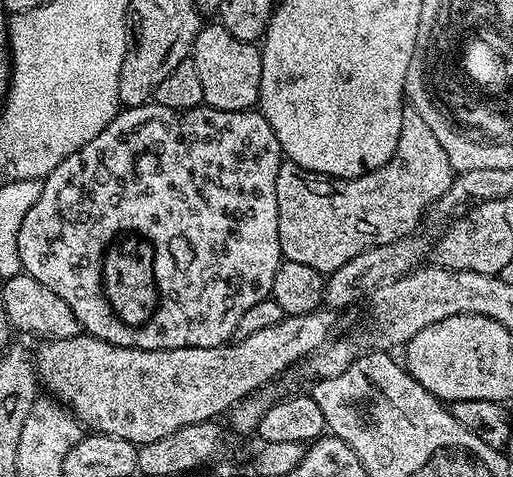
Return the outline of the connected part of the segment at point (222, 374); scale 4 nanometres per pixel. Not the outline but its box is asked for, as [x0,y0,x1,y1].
[37,310,336,446]

